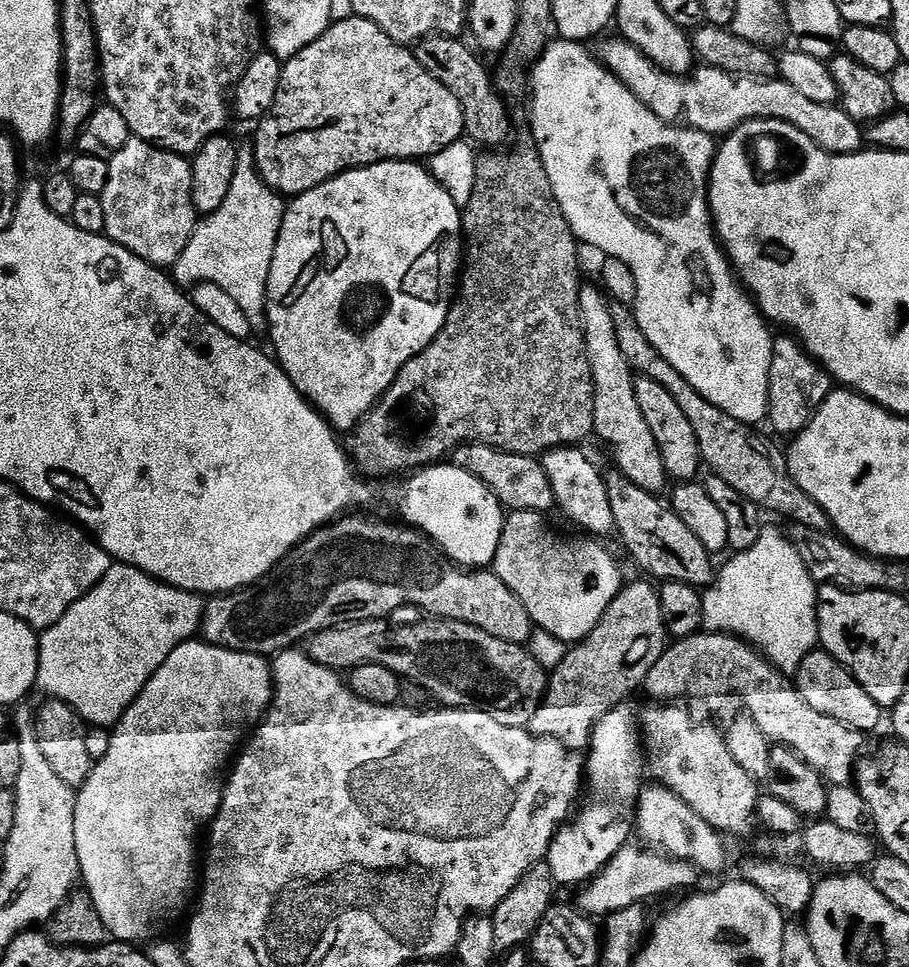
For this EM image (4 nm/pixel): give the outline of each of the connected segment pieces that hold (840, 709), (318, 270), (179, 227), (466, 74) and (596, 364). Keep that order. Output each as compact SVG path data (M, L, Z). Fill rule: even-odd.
M813 650L802 662L800 668L794 675L796 689L826 718L834 718L834 722L842 722L850 726L855 732L871 734L880 724L882 710L866 690L862 690L860 683L852 677L848 669L843 668L837 660L828 652Z
M384 160L380 164L372 164L368 168L352 168L349 172L343 172L341 176L336 176L333 180L327 180L325 184L319 184L314 190L304 192L301 196L291 197L290 203L284 209L282 226L278 234L278 242L274 246L274 262L270 266L270 278L268 279L268 328L272 332L272 348L275 359L278 361L280 369L294 382L297 390L303 394L305 400L313 405L317 412L332 425L333 429L348 428L352 430L359 425L360 421L375 408L381 398L388 392L388 387L396 381L396 375L410 362L410 358L417 356L430 342L440 333L442 326L446 322L449 310L454 303L454 293L458 288L458 273L462 268L462 209L450 198L448 191L432 177L431 172L423 163L410 160Z
M135 138L126 142L118 154L108 161L110 178L106 178L106 190L99 196L102 210L106 210L104 232L109 240L129 248L138 258L157 266L172 266L186 250L198 223L198 213L192 201L192 165L185 157L157 148Z
M428 36L425 40L416 41L414 51L426 74L434 74L434 78L438 78L438 82L442 82L442 86L446 86L454 98L458 98L467 139L481 149L496 150L508 136L508 108L503 98L496 93L487 66L479 60L481 57L462 41L453 36Z
M585 283L580 289L580 325L584 328L586 354L590 358L590 370L596 387L594 432L616 451L615 467L624 473L626 479L642 490L660 494L664 487L669 487L670 477L654 438L654 430L650 430L650 422L642 418L642 406L638 406L636 393L637 377L618 346L612 304L597 285L596 288Z

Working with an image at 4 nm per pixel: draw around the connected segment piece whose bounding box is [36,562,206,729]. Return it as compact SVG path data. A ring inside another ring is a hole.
M113 563L104 577L85 596L78 598L78 602L74 602L74 606L54 622L54 626L39 633L36 688L44 691L45 697L66 702L89 725L111 729L124 717L124 712L136 701L162 662L166 662L178 646L199 633L200 624L204 621L205 603L205 597L195 592L163 584L129 564Z

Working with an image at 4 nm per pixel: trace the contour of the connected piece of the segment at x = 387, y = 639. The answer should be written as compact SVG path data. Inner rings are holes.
M424 618L421 624L404 624L401 628L391 628L388 623L387 619L363 620L318 630L306 641L308 657L318 662L318 666L326 666L331 672L341 674L363 664L386 666L386 670L394 670L396 676L417 684L419 688L425 688L429 697L436 699L437 696L441 705L485 712L498 718L502 726L528 728L531 725L538 706L548 692L549 673L527 647L502 642L502 638L494 638L481 628L457 620Z

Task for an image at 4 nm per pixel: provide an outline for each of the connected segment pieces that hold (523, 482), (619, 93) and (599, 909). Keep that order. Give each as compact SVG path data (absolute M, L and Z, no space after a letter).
M469 442L460 445L451 453L450 460L457 468L466 470L466 474L474 474L474 478L478 478L500 499L505 509L514 512L548 514L548 511L556 508L550 478L546 474L543 463L535 456L511 456L510 453L497 448Z
M559 38L553 39L548 47L544 49L540 59L535 61L536 68L530 72L530 88L532 84L532 134L536 138L534 141L535 147L540 153L542 164L546 166L546 174L550 178L550 186L554 190L554 198L558 202L558 206L562 210L562 214L566 218L566 222L570 226L570 230L576 235L577 241L581 245L593 244L600 252L605 252L603 255L609 260L621 260L626 262L626 266L630 266L630 274L634 274L634 282L636 283L636 302L634 311L638 318L638 326L642 326L642 334L646 334L646 338L650 338L650 342L658 350L658 354L662 354L662 358L666 358L666 362L670 362L670 366L674 366L674 370L678 370L678 374L682 374L682 378L686 378L690 382L690 386L694 386L694 390L698 390L707 400L714 406L718 406L726 414L730 414L734 419L740 421L742 424L749 426L759 425L759 420L763 421L768 415L768 391L770 390L770 362L772 361L772 341L774 339L773 329L770 327L769 321L764 319L760 309L756 307L756 301L746 291L743 283L738 279L732 263L729 262L728 257L725 256L723 248L720 246L720 241L716 234L714 221L712 219L712 208L708 205L708 180L712 176L712 163L716 158L716 150L718 147L717 141L713 137L708 136L705 132L698 131L697 128L690 128L687 126L673 126L669 121L663 120L654 114L651 109L647 108L645 104L639 100L634 93L625 86L624 83L615 76L604 64L600 63L595 55L592 56L587 52L583 43L575 40L561 40Z
M629 842L620 848L615 858L593 880L589 880L586 886L579 889L578 907L585 916L607 918L612 912L626 910L635 904L644 904L655 896L668 896L679 888L695 889L695 884L702 879L695 864L686 860L673 860L659 851L649 850L635 843Z

